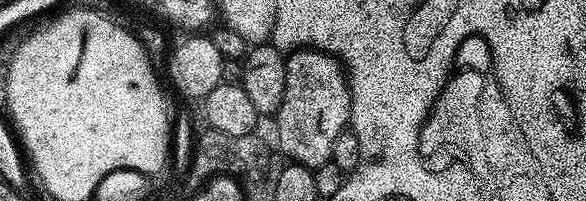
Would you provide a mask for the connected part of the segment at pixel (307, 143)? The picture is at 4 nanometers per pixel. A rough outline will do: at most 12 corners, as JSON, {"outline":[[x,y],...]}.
{"outline":[[313,48],[286,56],[277,147],[331,163],[350,123],[343,65]]}

